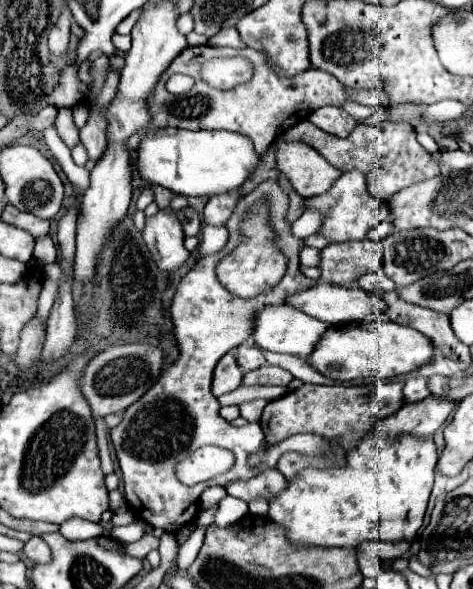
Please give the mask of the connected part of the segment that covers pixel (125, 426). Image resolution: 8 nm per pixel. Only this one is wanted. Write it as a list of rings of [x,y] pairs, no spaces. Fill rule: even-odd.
[[[272,180],[262,182],[256,190],[252,190],[252,194],[246,194],[244,198],[238,200],[230,220],[226,222],[226,230],[230,234],[228,244],[220,252],[200,258],[194,264],[194,268],[180,280],[178,290],[174,294],[170,314],[172,314],[172,324],[174,324],[174,338],[176,338],[176,344],[180,350],[178,358],[160,372],[160,378],[152,384],[152,388],[140,400],[136,400],[132,406],[128,406],[124,410],[122,422],[110,430],[110,438],[116,448],[118,464],[122,468],[124,496],[130,504],[130,510],[136,518],[144,518],[154,528],[162,528],[166,532],[176,532],[176,530],[192,524],[200,510],[200,506],[198,506],[200,494],[204,488],[208,488],[212,484],[230,484],[240,478],[252,478],[260,470],[274,468],[278,458],[284,452],[320,454],[326,446],[324,438],[314,436],[314,434],[296,434],[280,444],[268,446],[264,442],[262,428],[258,424],[246,424],[242,428],[234,428],[230,422],[220,418],[220,414],[218,414],[220,404],[210,392],[212,372],[214,372],[218,360],[226,352],[240,346],[246,338],[250,338],[252,318],[254,318],[256,310],[262,308],[264,304],[284,304],[286,296],[314,284],[310,278],[306,278],[300,272],[298,254],[304,248],[304,240],[300,240],[292,234],[292,230],[290,230],[292,222],[286,220],[286,212],[288,212],[288,196],[284,196],[280,190],[280,184],[272,182]],[[264,194],[270,198],[270,204],[272,204],[270,222],[278,234],[278,244],[288,258],[288,270],[274,288],[270,288],[264,294],[258,294],[256,298],[244,300],[240,296],[230,294],[218,282],[214,268],[222,256],[230,254],[236,248],[240,220],[242,220],[246,208]],[[208,444],[230,450],[236,458],[234,466],[228,472],[224,472],[212,480],[206,480],[202,484],[194,484],[194,486],[182,484],[176,478],[176,464],[182,462],[182,458],[188,458],[194,450],[208,446]],[[260,452],[262,452],[262,466],[248,466],[248,458],[252,454],[260,454]]]

